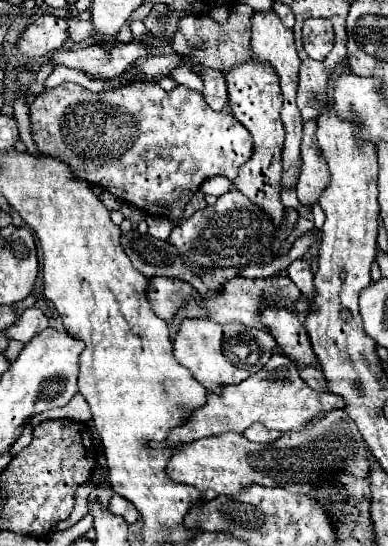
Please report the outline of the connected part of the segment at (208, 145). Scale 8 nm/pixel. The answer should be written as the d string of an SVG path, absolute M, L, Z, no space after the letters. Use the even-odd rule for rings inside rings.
M145 80L99 94L71 82L45 90L31 104L31 128L37 148L65 162L77 178L105 188L117 200L133 204L145 214L171 220L181 218L185 204L207 178L221 174L233 180L253 150L251 134L247 134L247 128L239 124L229 110L211 110L203 94L187 86L165 92L159 84Z

